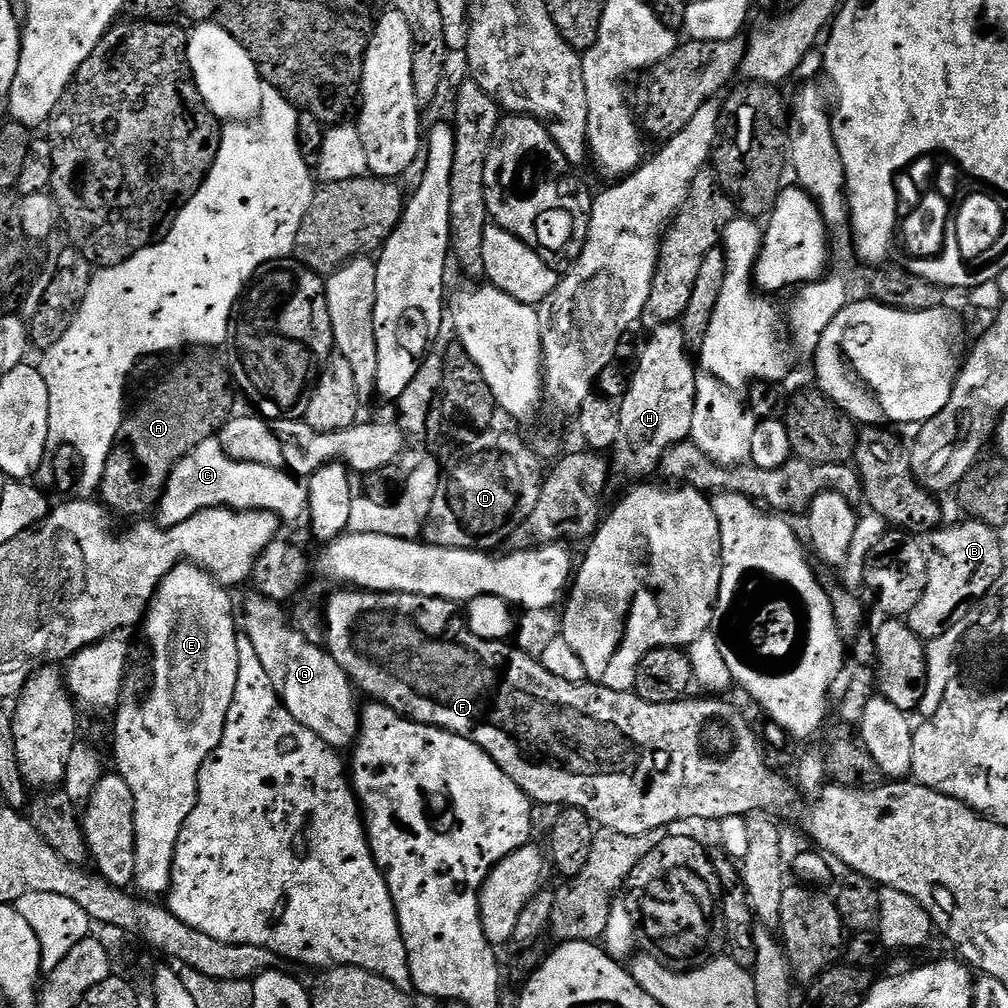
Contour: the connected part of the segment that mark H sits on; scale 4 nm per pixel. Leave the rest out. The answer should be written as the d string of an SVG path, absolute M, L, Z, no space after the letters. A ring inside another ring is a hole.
M679 323L657 324L651 329L652 337L639 349L636 370L628 383L626 394L619 397L622 418L618 438L610 450L610 464L624 476L644 476L656 472L664 455L673 444L683 444L692 435L694 406L696 405L696 364L690 355Z

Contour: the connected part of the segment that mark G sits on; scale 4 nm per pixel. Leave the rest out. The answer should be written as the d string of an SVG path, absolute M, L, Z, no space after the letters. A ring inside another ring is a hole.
M257 590L250 592L244 600L244 612L242 608L242 632L243 635L250 638L250 643L254 645L254 651L258 654L263 668L266 669L266 674L270 674L270 682L276 693L279 694L281 702L286 706L286 710L290 710L290 714L294 714L294 718L298 722L302 722L302 726L306 726L306 730L318 734L318 738L322 738L322 742L326 742L331 748L351 749L360 734L358 704L356 708L358 692L352 681L348 679L342 666L338 666L338 662L334 662L327 647L310 642L294 627L289 613L285 609L283 612L280 609L283 607L277 601L271 600Z

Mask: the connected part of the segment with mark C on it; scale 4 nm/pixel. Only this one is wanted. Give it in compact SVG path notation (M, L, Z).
M217 437L204 440L176 464L158 505L157 523L173 528L203 509L228 507L237 511L273 512L285 523L302 520L308 507L308 487L291 473L262 463L232 459Z

